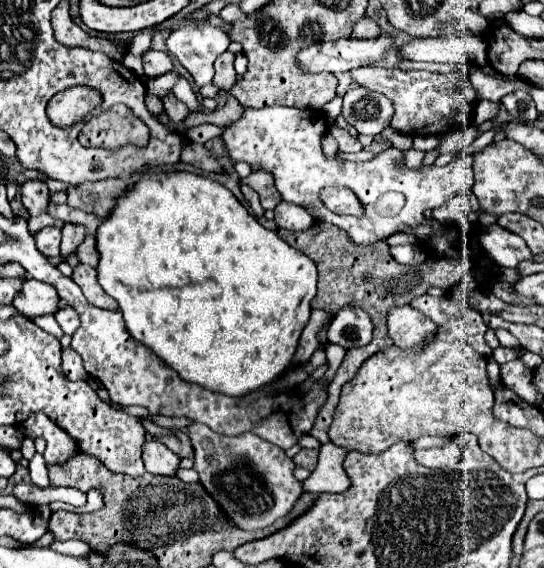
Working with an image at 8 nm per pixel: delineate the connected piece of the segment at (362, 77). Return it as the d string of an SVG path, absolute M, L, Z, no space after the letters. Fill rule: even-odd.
M365 66L351 72L353 80L359 86L385 94L393 106L395 114L391 126L403 134L441 134L437 132L443 126L443 118L453 120L469 120L473 116L475 104L479 102L477 92L465 72L451 72L451 74L435 74L425 70L401 72L401 70L387 70L379 66Z

